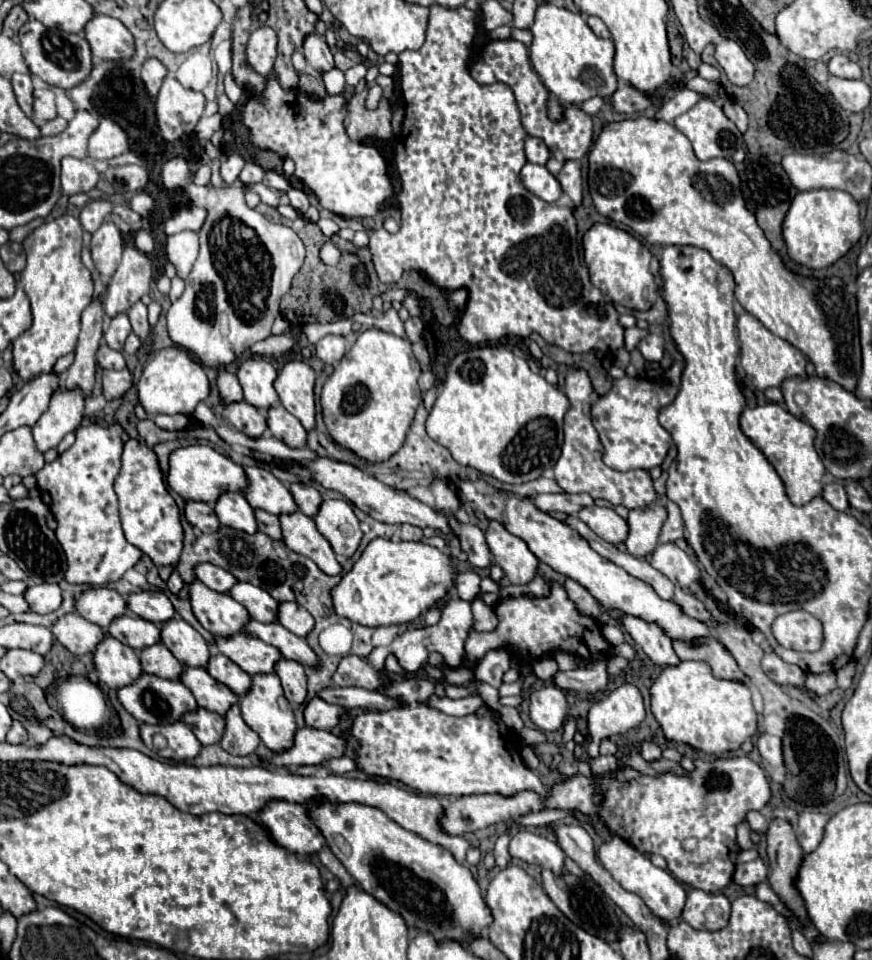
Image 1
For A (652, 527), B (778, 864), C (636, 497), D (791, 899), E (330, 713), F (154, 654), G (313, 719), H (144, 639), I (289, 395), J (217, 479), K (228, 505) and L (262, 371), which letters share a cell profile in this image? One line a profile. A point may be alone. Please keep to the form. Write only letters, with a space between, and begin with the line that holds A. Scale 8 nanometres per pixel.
A
B D
C
E G
F
H
I
J
K
L

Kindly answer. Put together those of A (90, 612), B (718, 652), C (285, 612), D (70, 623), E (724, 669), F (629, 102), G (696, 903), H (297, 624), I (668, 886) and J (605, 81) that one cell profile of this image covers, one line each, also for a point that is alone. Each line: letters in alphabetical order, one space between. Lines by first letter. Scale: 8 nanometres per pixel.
A
B E
C H
D
F
G
I
J

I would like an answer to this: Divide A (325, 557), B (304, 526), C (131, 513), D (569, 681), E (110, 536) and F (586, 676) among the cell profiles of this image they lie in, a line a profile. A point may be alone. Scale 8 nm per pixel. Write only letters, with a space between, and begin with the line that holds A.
A B
C
D F
E

